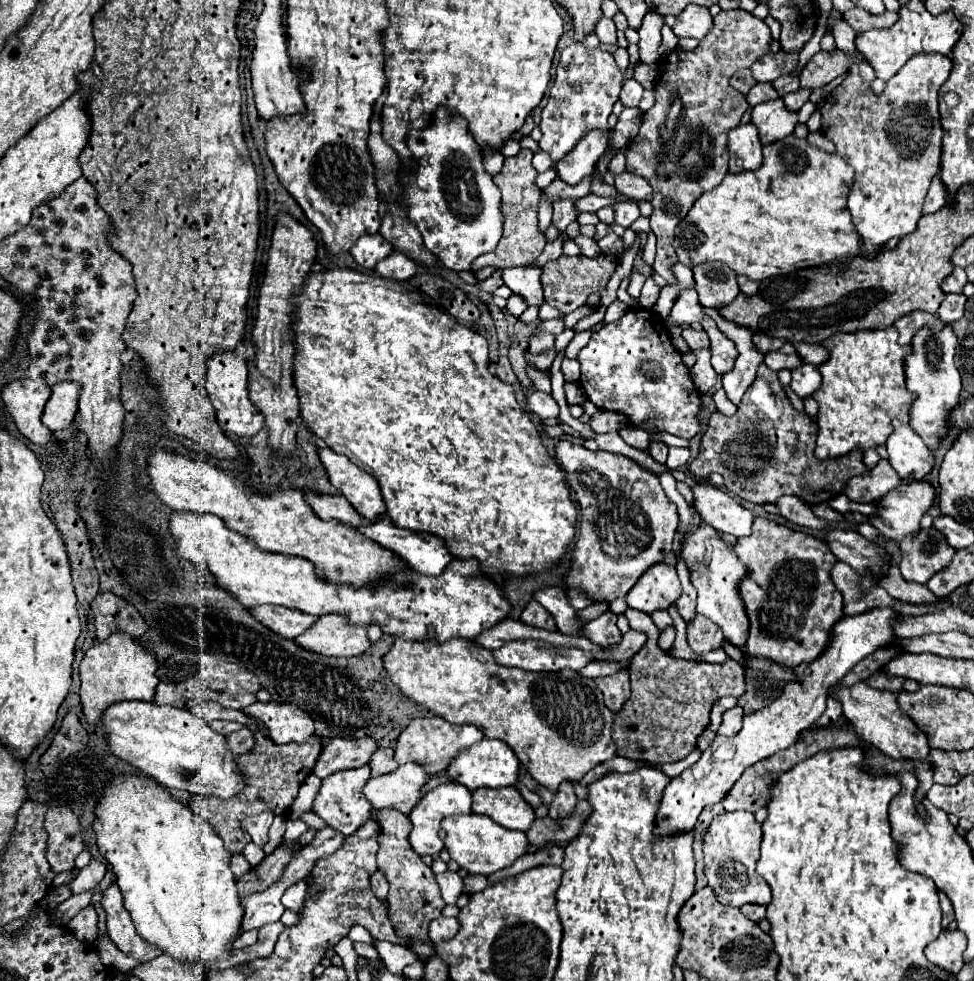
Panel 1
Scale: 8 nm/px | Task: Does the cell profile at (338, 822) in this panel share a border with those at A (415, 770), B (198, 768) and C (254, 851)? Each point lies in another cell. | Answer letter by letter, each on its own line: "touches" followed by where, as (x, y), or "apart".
A: touches (365, 795)
B: apart
C: apart

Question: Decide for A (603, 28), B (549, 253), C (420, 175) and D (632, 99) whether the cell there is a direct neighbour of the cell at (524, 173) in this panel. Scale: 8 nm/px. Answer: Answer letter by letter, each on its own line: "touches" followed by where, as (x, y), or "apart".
A: apart
B: touches (540, 254)
C: touches (502, 224)
D: apart

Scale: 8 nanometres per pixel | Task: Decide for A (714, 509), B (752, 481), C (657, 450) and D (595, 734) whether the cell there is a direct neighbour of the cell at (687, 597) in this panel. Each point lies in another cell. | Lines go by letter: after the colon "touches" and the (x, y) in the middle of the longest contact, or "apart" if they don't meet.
A: apart
B: apart
C: apart
D: apart

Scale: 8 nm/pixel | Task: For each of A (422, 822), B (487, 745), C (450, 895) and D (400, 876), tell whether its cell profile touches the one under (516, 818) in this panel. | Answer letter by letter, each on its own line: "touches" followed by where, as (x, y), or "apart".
A: touches (471, 801)
B: touches (492, 787)
C: apart
D: apart

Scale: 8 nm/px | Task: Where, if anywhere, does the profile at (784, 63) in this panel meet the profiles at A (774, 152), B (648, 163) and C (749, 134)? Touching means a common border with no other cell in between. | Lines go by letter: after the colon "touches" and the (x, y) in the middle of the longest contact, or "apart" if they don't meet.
A: apart
B: touches (759, 58)
C: apart

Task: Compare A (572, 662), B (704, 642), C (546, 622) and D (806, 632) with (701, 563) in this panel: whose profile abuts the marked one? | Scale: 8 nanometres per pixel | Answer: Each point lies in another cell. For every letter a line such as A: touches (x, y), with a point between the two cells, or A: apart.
A: apart
B: touches (713, 622)
C: apart
D: touches (741, 595)

